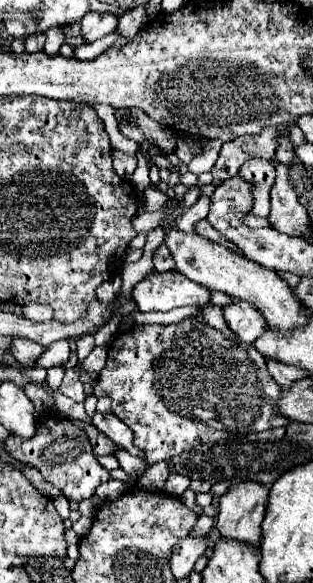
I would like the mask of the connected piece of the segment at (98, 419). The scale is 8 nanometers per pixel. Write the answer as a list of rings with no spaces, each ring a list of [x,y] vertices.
[[[96,411],[96,413],[92,415],[92,425],[94,425],[98,431],[102,431],[104,435],[108,435],[114,443],[122,445],[131,455],[137,457],[143,456],[143,452],[133,445],[130,427],[124,425],[116,415]]]

